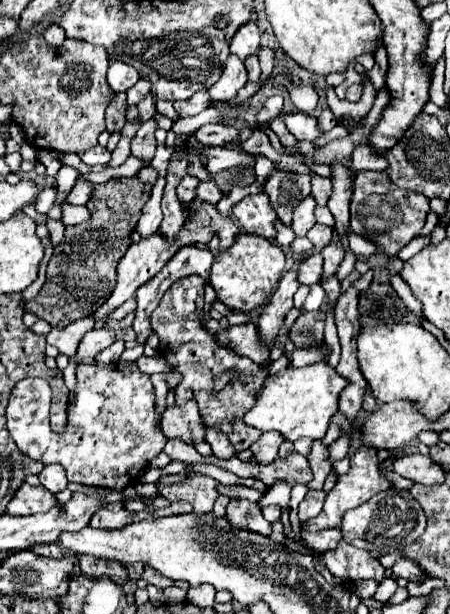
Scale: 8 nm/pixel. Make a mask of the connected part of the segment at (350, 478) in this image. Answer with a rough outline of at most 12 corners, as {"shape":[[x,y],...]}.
{"shape":[[374,447],[350,457],[350,471],[326,495],[322,513],[304,531],[338,527],[390,483],[378,471]]}

